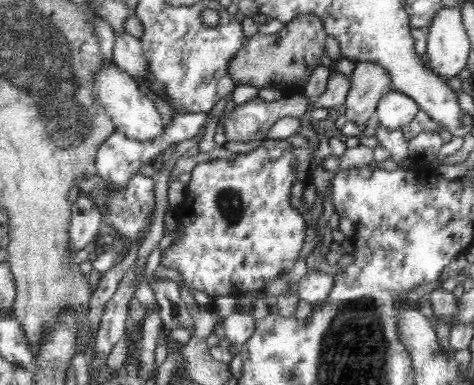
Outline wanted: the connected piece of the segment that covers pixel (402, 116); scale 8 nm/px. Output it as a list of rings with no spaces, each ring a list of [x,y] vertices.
[[[391,90],[379,100],[375,112],[380,126],[396,130],[412,122],[420,109],[420,105],[406,93]]]

